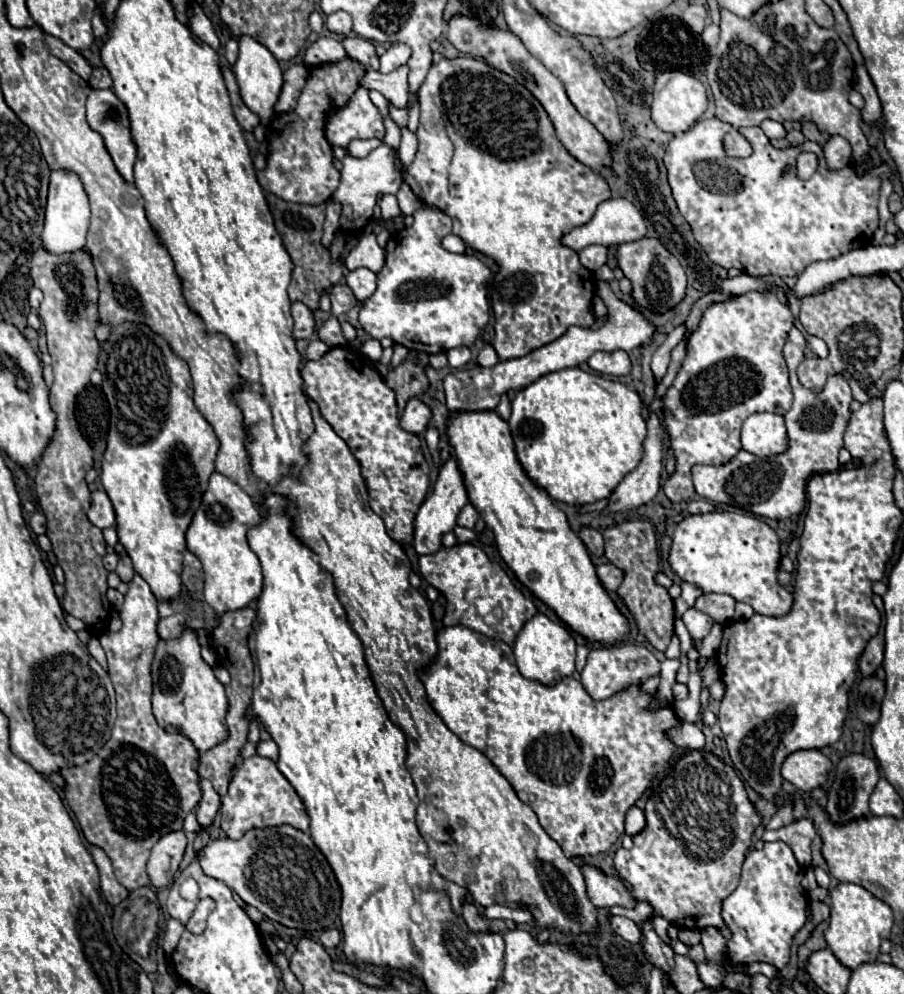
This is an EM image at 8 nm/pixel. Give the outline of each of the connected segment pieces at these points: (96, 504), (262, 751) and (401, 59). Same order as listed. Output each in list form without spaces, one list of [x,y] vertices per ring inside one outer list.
[[[92,491],[92,503],[90,503],[88,519],[98,529],[106,529],[106,527],[112,527],[116,523],[116,513],[114,513],[112,501],[106,495],[106,491]]]
[[[270,739],[270,741],[260,741],[258,745],[256,745],[256,753],[260,755],[260,757],[268,757],[268,759],[272,759],[272,761],[276,761],[278,759],[278,747],[276,747],[276,743]]]
[[[392,43],[390,49],[380,57],[380,73],[390,73],[394,71],[396,67],[408,63],[412,55],[412,49],[406,45],[406,43]]]

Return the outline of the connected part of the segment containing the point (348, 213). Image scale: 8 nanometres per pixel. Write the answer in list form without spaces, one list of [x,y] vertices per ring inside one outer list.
[[[382,143],[364,159],[354,159],[354,157],[346,155],[342,159],[342,165],[344,167],[340,171],[340,187],[336,189],[332,199],[342,203],[342,217],[340,217],[342,231],[344,233],[358,233],[362,229],[346,229],[346,227],[354,227],[360,221],[368,221],[372,217],[374,205],[378,203],[378,197],[388,195],[388,193],[394,195],[402,183],[402,175],[396,169],[396,149]]]

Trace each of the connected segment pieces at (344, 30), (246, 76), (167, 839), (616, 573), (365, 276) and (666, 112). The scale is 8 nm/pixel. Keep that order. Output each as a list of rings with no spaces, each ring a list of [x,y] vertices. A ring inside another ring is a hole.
[[[336,11],[326,19],[326,25],[332,33],[338,35],[352,35],[352,17],[346,11]]]
[[[242,35],[238,37],[238,45],[240,45],[240,55],[238,55],[238,61],[232,65],[232,71],[234,71],[234,77],[236,77],[236,83],[240,87],[240,95],[244,99],[244,103],[260,115],[262,123],[268,123],[272,117],[274,117],[274,103],[280,95],[280,87],[282,87],[282,69],[276,61],[276,57],[260,43],[256,41],[254,37],[250,35]]]
[[[172,831],[158,839],[148,859],[148,875],[154,887],[160,889],[172,885],[178,873],[178,865],[184,857],[184,849],[186,849],[184,831]]]
[[[602,563],[596,567],[596,575],[606,591],[616,591],[622,583],[622,571],[610,563]]]
[[[366,267],[350,271],[346,277],[346,283],[360,303],[366,301],[376,291],[376,275]]]
[[[664,71],[656,75],[656,83],[654,83],[654,101],[652,101],[652,119],[654,123],[666,131],[666,133],[682,133],[688,131],[698,117],[704,115],[708,107],[708,95],[704,85],[682,73],[682,71]]]

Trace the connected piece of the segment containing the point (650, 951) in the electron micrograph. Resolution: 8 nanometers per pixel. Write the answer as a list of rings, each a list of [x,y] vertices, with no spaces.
[[[650,917],[640,923],[640,929],[642,929],[642,935],[644,935],[642,949],[644,949],[644,955],[646,955],[648,963],[652,967],[660,969],[668,977],[674,969],[674,951],[672,951],[672,947],[662,937],[656,935]]]

